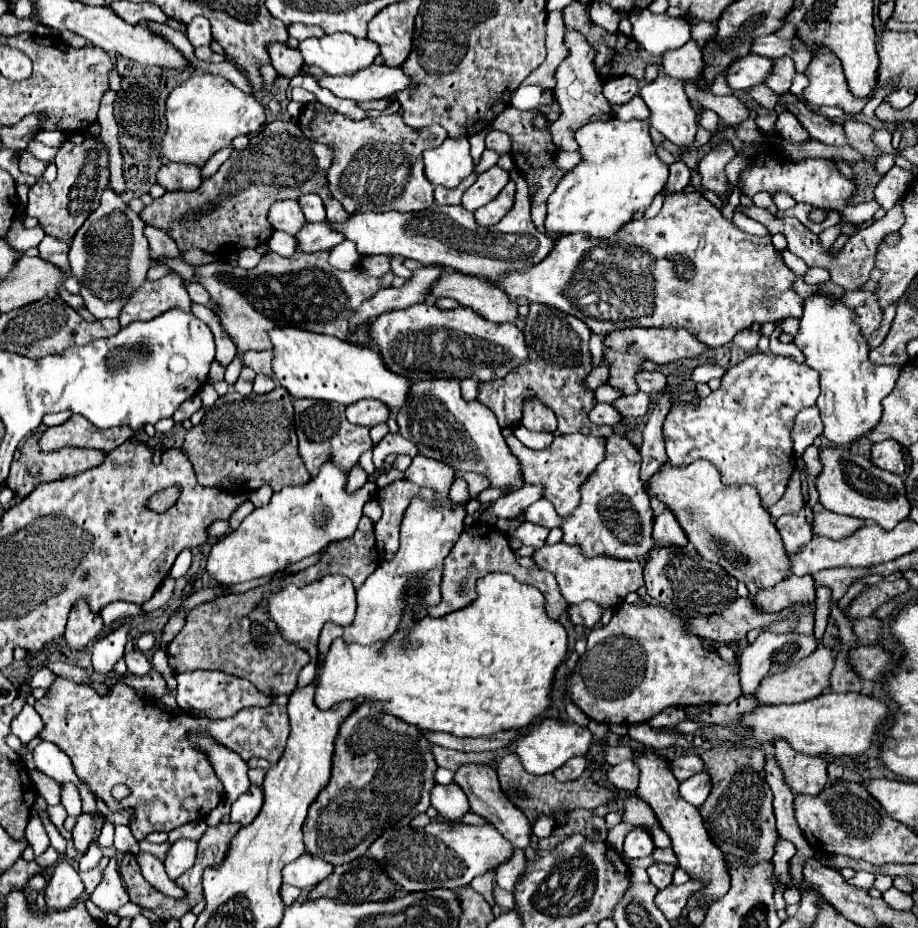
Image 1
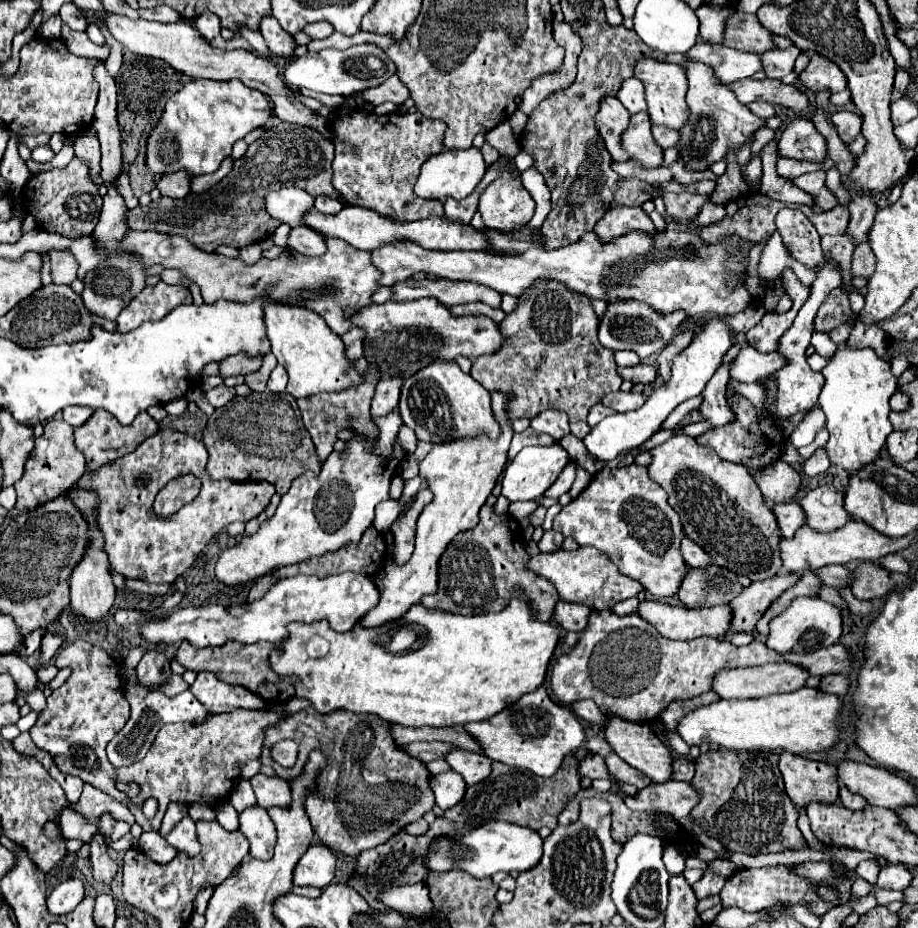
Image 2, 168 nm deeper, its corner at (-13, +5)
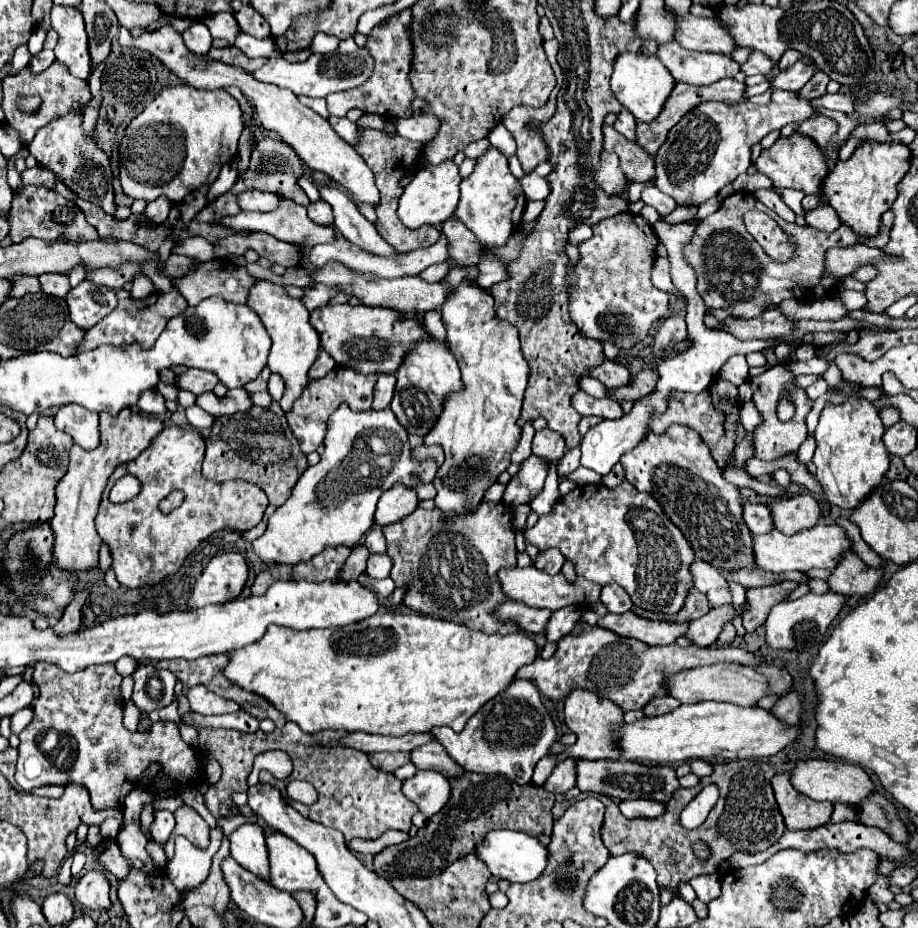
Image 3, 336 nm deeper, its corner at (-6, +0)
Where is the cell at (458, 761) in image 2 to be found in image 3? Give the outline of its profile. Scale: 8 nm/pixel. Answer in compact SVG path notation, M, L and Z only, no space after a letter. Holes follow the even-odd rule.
M434 740L428 742L426 746L418 746L410 752L410 762L418 768L418 770L434 770L444 774L446 778L458 776L464 770L446 754L446 750Z

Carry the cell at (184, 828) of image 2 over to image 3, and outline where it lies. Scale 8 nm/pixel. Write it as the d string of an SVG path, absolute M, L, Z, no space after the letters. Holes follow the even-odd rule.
M156 810L150 832L158 844L164 844L170 838L174 826L176 826L176 822L174 822L174 814L170 810Z

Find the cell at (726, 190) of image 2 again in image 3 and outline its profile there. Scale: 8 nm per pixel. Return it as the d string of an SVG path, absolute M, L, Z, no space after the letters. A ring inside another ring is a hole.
M694 206L676 208L674 212L668 214L668 222L686 222L686 220L690 220L690 218L696 214L696 210L698 210L698 208L694 208Z

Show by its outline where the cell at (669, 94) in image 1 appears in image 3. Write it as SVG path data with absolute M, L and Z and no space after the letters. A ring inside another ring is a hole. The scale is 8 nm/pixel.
M622 52L614 60L614 72L612 72L612 92L618 98L618 102L628 108L638 122L652 122L666 98L670 96L670 90L674 88L674 78L666 70L666 66L656 56L642 56L634 52Z

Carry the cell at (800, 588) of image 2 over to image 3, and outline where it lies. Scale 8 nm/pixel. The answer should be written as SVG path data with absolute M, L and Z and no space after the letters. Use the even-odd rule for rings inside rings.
M778 582L772 586L760 586L760 588L746 588L746 610L742 614L746 632L754 632L758 626L762 626L768 618L768 612L774 604L784 602L786 596L796 588L796 582Z

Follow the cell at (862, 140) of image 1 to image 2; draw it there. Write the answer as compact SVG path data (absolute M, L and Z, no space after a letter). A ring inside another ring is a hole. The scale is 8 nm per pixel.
M837 111L833 115L833 123L835 123L841 139L845 143L853 143L855 137L861 133L863 119L857 113L851 113L851 111Z

